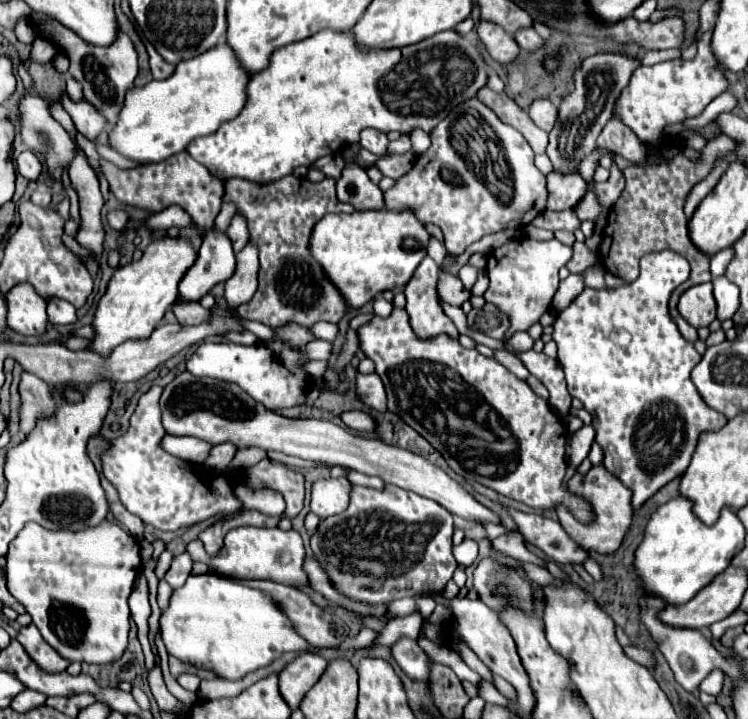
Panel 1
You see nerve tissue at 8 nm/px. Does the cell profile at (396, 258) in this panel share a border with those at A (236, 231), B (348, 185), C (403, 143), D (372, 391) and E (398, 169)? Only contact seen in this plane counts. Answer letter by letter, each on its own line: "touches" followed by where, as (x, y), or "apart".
A: apart
B: touches (369, 210)
C: apart
D: apart
E: apart

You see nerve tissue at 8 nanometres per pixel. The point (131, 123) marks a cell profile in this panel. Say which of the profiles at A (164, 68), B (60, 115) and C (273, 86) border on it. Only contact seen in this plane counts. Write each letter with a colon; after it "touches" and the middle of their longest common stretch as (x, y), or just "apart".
A: touches (167, 77)
B: apart
C: touches (226, 120)

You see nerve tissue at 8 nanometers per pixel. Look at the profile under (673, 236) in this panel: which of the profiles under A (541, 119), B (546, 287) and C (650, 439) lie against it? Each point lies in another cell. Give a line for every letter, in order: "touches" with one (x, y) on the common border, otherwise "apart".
A: apart
B: apart
C: touches (661, 251)

